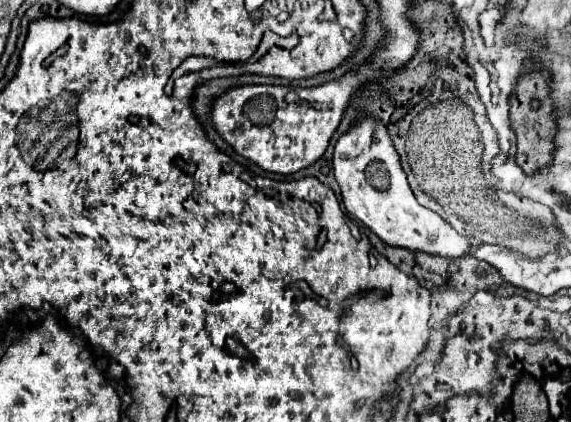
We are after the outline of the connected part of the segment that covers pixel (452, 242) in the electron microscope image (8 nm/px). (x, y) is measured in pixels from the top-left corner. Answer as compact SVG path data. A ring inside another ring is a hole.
M360 111L356 115L356 121L350 125L350 129L338 139L336 147L334 147L334 177L340 185L342 191L342 201L344 207L350 215L354 215L356 219L360 219L366 227L370 227L384 243L388 245L398 245L398 247L406 247L410 251L426 251L432 255L442 255L442 257L460 257L464 253L460 253L460 241L464 241L466 237L460 237L460 233L456 233L456 229L442 219L436 211L422 207L414 195L412 189L406 183L406 173L400 165L400 157L398 151L394 147L394 141L388 133L388 127L378 121L376 117Z

